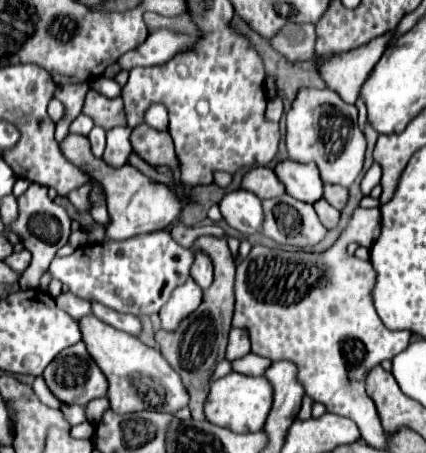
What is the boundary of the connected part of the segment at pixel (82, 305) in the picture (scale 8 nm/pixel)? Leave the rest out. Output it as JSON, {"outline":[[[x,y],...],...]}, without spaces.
{"outline":[[[62,292],[56,298],[56,304],[60,310],[64,310],[66,314],[70,314],[74,320],[82,320],[84,316],[92,314],[92,304],[88,300],[82,300],[70,292]]]}

